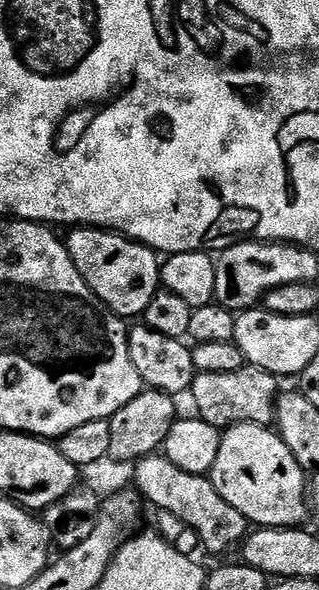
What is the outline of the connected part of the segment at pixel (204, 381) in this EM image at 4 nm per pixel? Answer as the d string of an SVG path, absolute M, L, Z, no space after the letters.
M244 364L237 371L227 371L221 375L196 373L189 398L195 404L194 412L214 429L223 431L232 425L242 424L270 426L276 420L275 406L281 393L279 385L272 373Z

